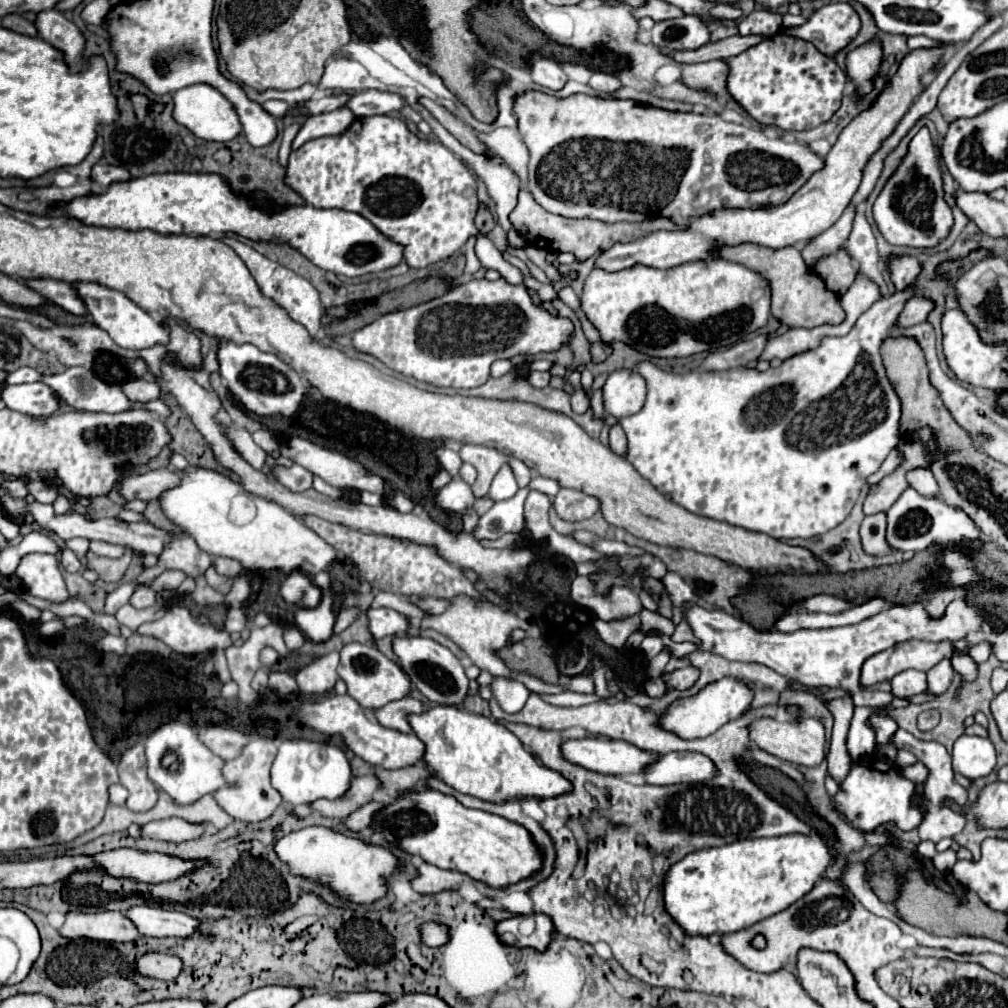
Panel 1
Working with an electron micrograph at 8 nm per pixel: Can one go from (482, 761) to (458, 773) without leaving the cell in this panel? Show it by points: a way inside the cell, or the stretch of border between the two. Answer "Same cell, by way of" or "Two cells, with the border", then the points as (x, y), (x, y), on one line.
Same cell, by way of (476, 774)

